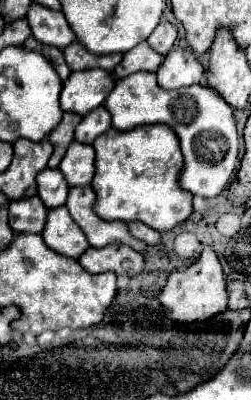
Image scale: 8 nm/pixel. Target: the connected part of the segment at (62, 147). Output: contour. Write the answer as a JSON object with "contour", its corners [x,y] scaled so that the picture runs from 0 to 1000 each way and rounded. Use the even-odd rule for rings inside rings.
{"contour":[[[263,280],[255,295],[247,295],[247,305],[199,330],[191,350],[207,355],[215,380],[207,380],[199,400],[191,400],[191,420],[231,420],[239,400],[247,400],[255,385],[263,385],[263,370],[271,370],[279,355],[295,350],[295,320],[303,320],[303,310],[319,310],[319,300],[327,300],[319,285],[279,285],[279,280]]]}

